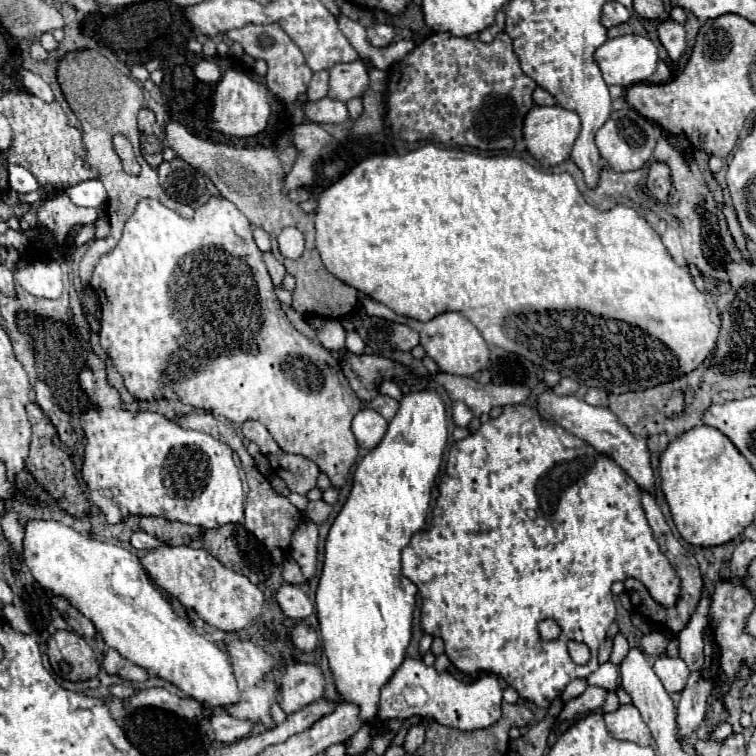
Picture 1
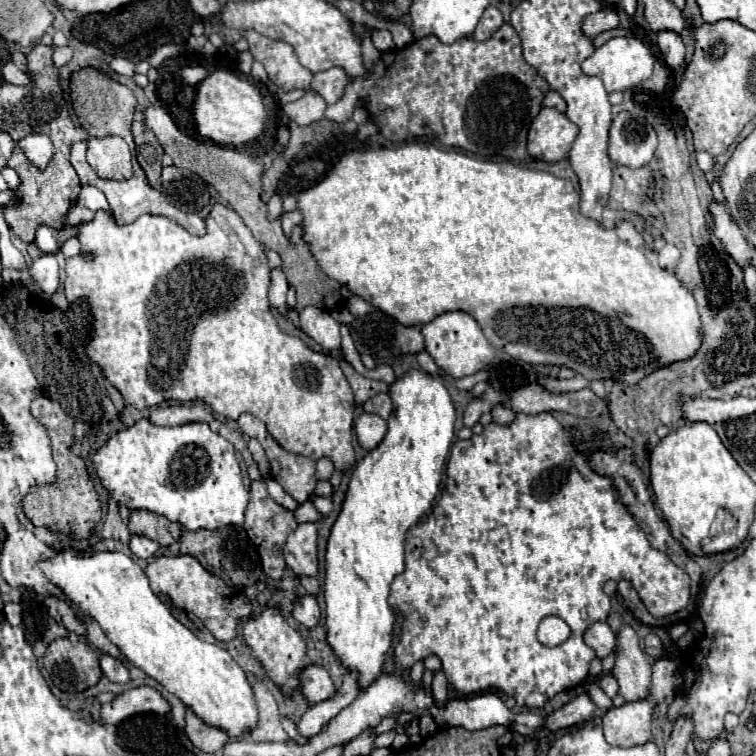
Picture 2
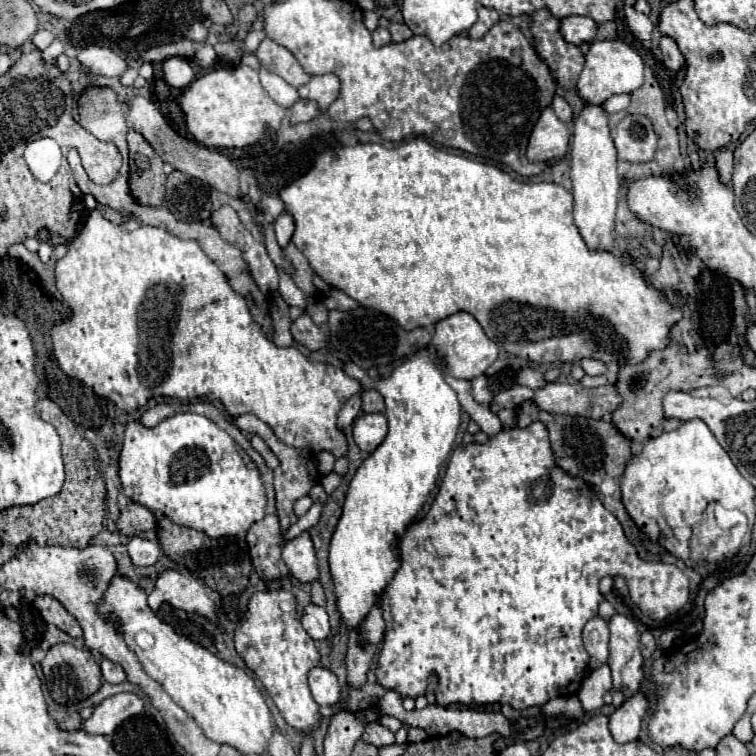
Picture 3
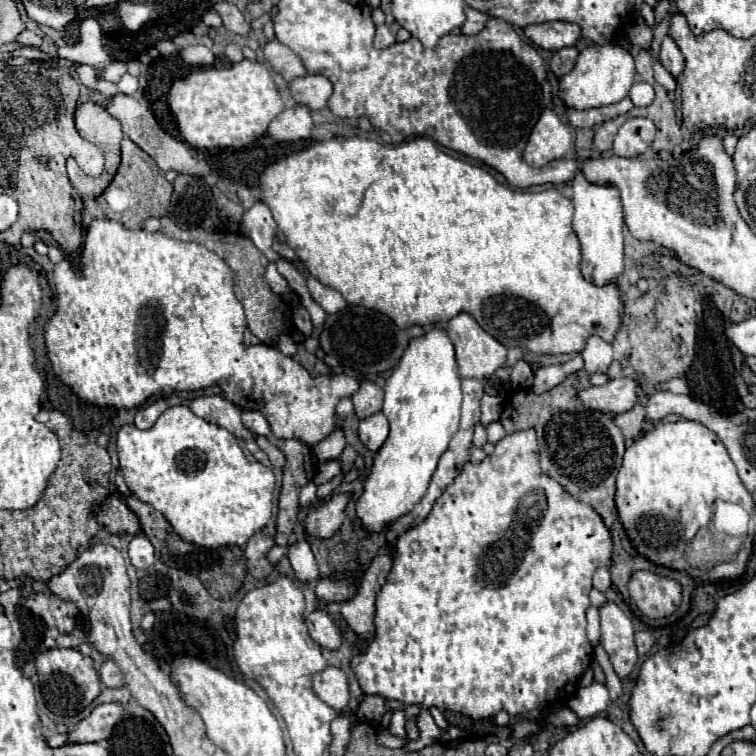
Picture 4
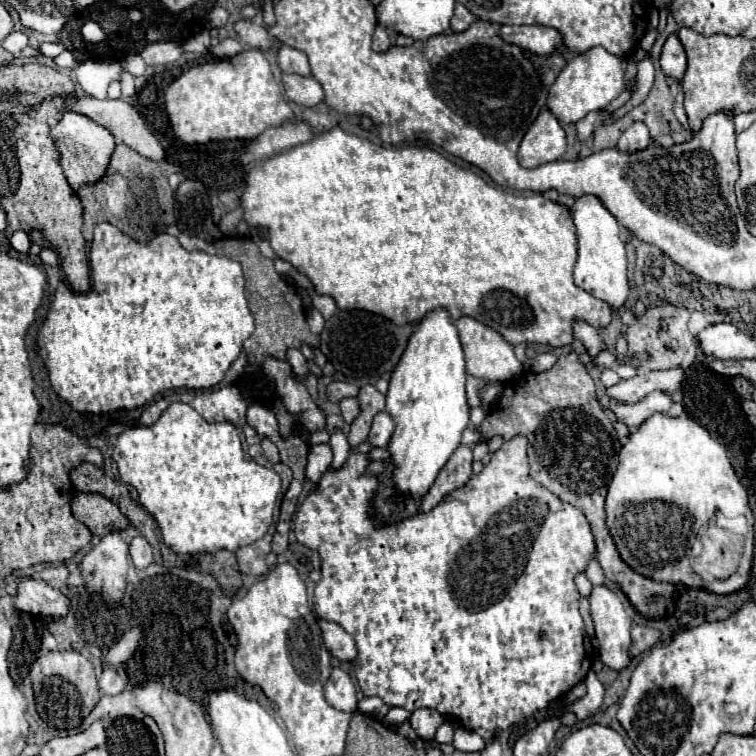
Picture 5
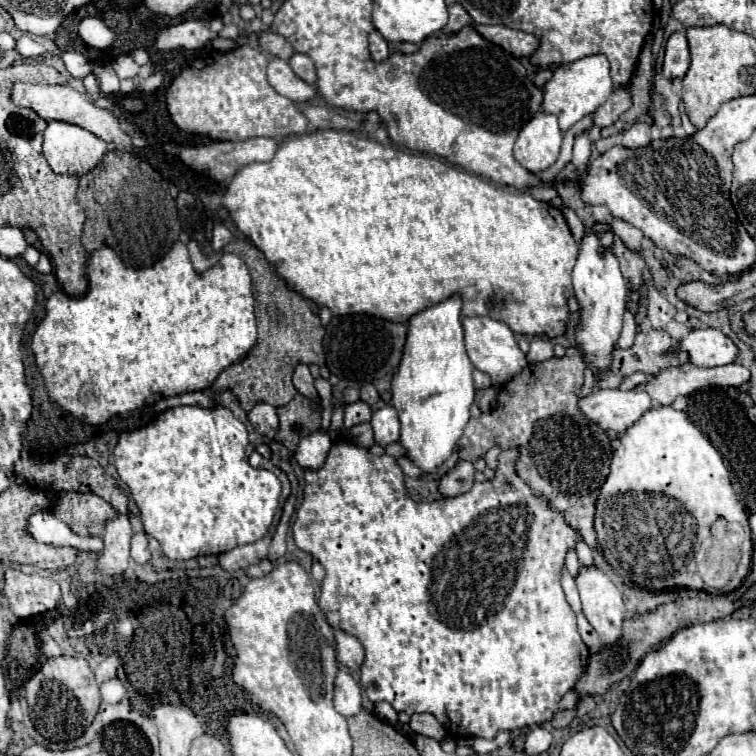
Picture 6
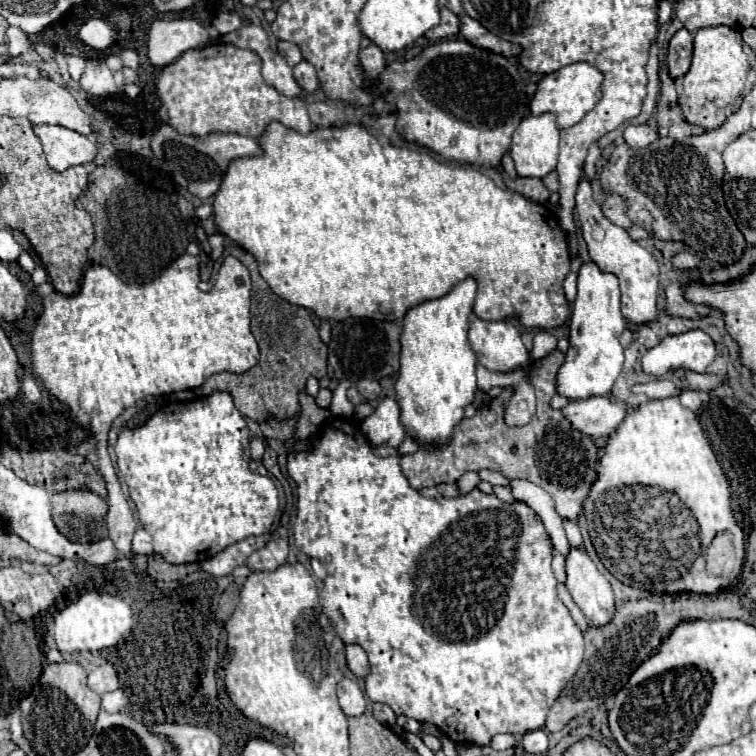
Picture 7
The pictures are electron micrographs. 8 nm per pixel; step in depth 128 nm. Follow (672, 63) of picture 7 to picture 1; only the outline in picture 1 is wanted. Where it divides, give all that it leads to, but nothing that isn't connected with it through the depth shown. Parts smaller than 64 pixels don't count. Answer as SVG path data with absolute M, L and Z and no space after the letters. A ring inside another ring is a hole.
M664 20L658 24L658 36L662 46L668 50L668 56L676 62L684 48L686 48L686 30L682 24L674 22L674 20Z

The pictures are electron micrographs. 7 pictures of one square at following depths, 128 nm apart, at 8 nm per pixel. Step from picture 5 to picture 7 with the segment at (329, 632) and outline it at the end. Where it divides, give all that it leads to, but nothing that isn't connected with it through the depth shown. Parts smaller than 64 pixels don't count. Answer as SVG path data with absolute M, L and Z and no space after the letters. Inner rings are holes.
M346 644L346 664L358 678L368 674L368 656L358 644Z

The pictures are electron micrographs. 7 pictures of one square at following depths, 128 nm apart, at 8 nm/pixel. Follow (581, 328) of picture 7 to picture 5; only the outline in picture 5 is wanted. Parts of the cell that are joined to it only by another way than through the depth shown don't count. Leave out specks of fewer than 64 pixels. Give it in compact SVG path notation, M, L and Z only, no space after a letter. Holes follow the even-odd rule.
M590 194L576 198L576 204L570 208L570 212L578 236L578 260L574 268L574 282L576 286L584 288L592 296L608 302L614 310L618 310L630 292L626 276L626 244L620 240L620 224L600 202L600 198Z

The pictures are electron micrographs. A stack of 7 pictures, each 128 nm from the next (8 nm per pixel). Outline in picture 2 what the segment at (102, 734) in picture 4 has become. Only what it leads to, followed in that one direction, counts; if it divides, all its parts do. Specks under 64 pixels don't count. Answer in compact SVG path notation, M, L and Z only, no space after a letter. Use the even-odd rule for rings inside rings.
M140 686L134 690L126 690L118 694L112 702L102 706L102 722L104 724L118 724L124 718L140 712L156 712L166 714L170 712L168 700L150 686Z

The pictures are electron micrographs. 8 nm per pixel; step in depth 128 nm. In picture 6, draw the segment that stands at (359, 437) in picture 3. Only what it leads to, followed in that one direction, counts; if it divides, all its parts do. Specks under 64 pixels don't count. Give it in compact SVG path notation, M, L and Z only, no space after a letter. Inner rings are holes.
M386 392L382 397L385 404L372 414L370 424L374 428L376 444L388 446L388 444L392 444L392 442L396 442L400 438L400 422L398 422L396 410L390 406L390 393Z

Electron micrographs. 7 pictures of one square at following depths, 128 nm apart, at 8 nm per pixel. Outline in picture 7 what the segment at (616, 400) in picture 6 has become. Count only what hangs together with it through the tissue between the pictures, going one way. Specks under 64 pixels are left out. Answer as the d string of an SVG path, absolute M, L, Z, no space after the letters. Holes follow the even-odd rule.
M592 396L588 400L570 402L564 408L564 414L580 432L592 438L602 438L610 436L630 410L630 404L616 400L612 402L610 396Z

